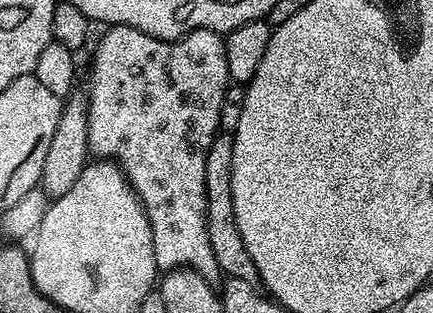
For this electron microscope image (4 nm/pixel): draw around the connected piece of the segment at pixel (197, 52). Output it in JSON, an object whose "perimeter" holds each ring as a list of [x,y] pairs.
{"perimeter":[[[112,25],[105,31],[90,65],[86,122],[91,154],[98,159],[113,159],[142,202],[152,227],[159,270],[194,269],[204,280],[217,282],[220,270],[216,255],[212,255],[212,243],[208,243],[205,163],[208,147],[220,132],[220,107],[226,86],[231,84],[223,34],[193,29],[177,41],[161,41],[130,25]]]}

